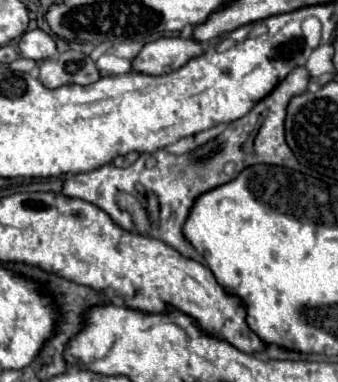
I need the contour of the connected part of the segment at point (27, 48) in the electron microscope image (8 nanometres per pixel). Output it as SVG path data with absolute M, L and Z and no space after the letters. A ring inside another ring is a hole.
M32 29L32 31L26 31L18 43L18 49L22 53L22 57L26 59L34 59L34 61L42 61L42 59L48 59L52 57L58 49L56 49L56 43L54 39L44 33L42 29Z

